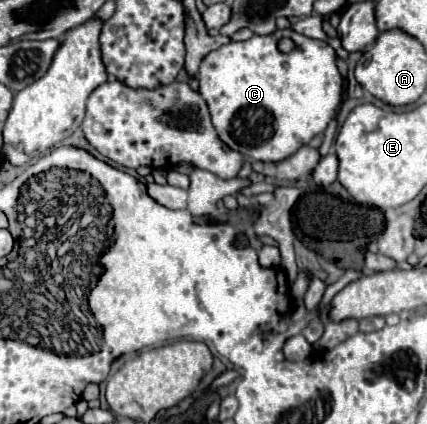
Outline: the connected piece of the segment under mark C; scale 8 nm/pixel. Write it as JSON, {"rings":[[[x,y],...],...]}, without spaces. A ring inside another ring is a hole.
{"rings":[[[276,30],[266,36],[252,36],[246,42],[230,42],[218,50],[212,50],[202,58],[198,80],[198,92],[208,102],[214,128],[218,130],[222,142],[228,148],[262,162],[284,160],[300,146],[308,144],[314,136],[322,134],[328,122],[336,116],[344,90],[344,80],[336,68],[334,48],[328,42],[312,40],[294,30]],[[282,36],[292,36],[296,44],[296,48],[288,54],[282,54],[276,48],[276,42]]]}

